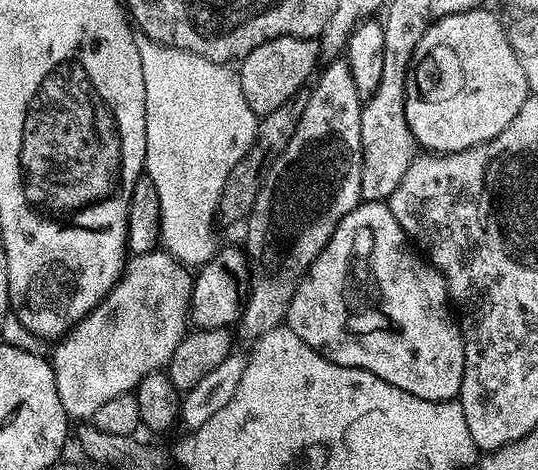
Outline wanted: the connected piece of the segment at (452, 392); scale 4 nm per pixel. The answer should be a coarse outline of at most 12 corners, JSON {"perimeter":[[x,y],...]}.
{"perimeter":[[387,203],[338,222],[286,305],[330,362],[459,397],[448,283]]}

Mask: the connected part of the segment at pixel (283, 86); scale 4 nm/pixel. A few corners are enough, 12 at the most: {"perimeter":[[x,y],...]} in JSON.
{"perimeter":[[279,36],[238,64],[246,106],[278,110],[313,79],[315,39]]}

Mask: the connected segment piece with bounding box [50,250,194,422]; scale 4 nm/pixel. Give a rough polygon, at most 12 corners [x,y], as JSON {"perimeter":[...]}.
{"perimeter":[[163,250],[127,261],[55,341],[68,417],[87,421],[167,365],[193,273]]}

